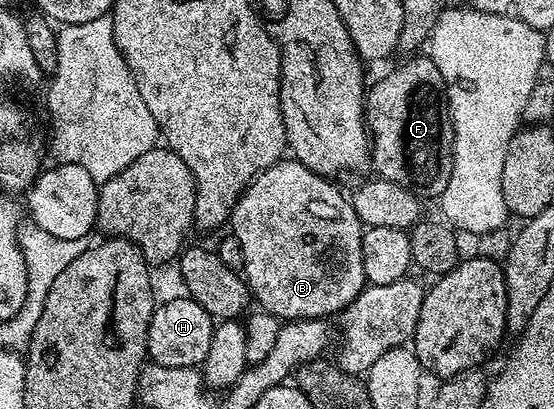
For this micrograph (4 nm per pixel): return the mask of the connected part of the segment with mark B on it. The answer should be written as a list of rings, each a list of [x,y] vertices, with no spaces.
[[[282,160],[275,163],[274,166],[269,166],[261,174],[258,174],[245,187],[245,191],[241,193],[240,198],[237,199],[237,203],[233,205],[231,232],[239,240],[239,244],[243,248],[243,260],[245,261],[243,277],[251,291],[252,297],[256,301],[258,298],[265,305],[262,306],[264,313],[273,314],[279,320],[300,320],[303,318],[320,318],[325,320],[328,319],[328,314],[333,314],[333,316],[340,315],[345,307],[350,306],[360,296],[361,291],[367,285],[364,274],[363,254],[361,252],[363,224],[355,212],[352,201],[346,195],[344,198],[329,182],[332,181],[328,177],[311,172],[302,162]]]

